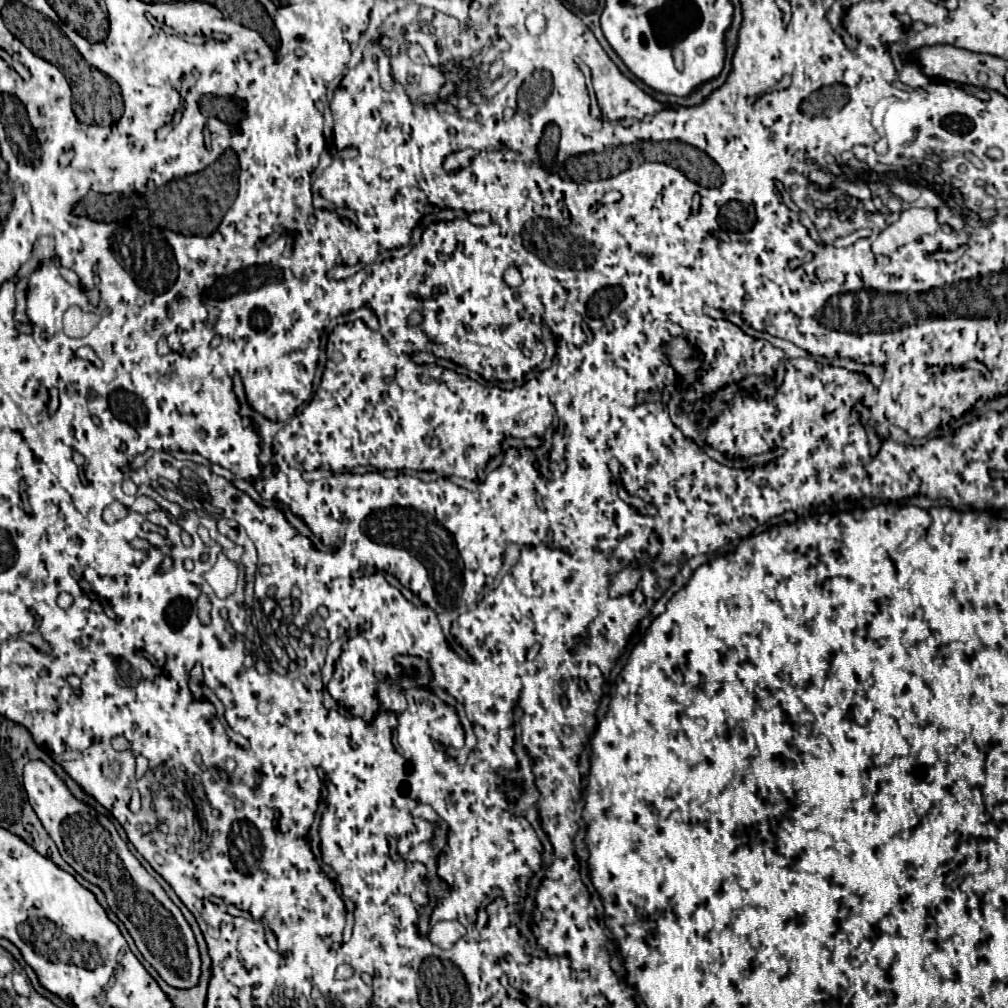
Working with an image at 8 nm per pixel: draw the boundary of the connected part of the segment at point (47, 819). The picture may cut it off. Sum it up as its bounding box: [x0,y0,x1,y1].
[23,760,201,990]

